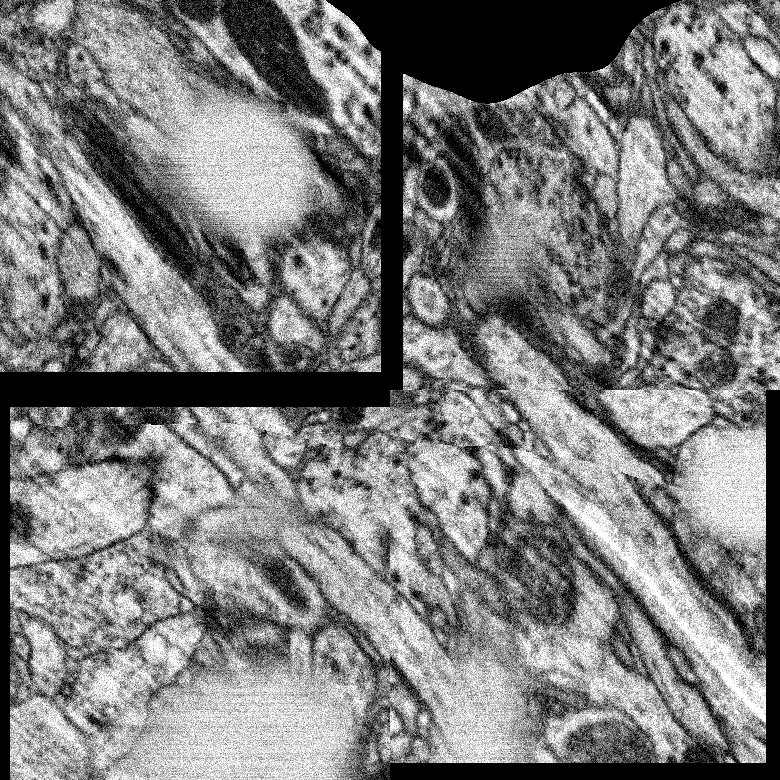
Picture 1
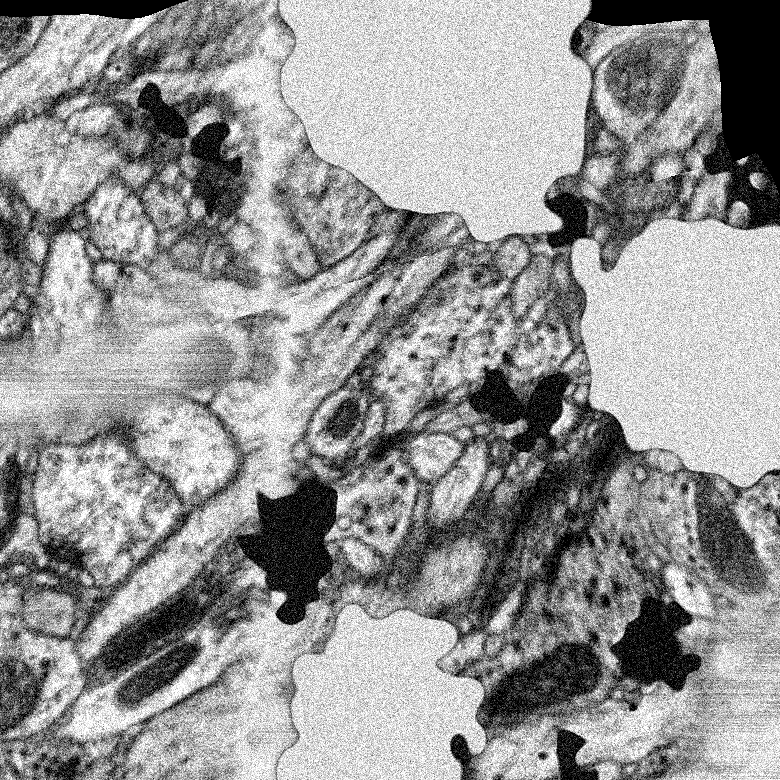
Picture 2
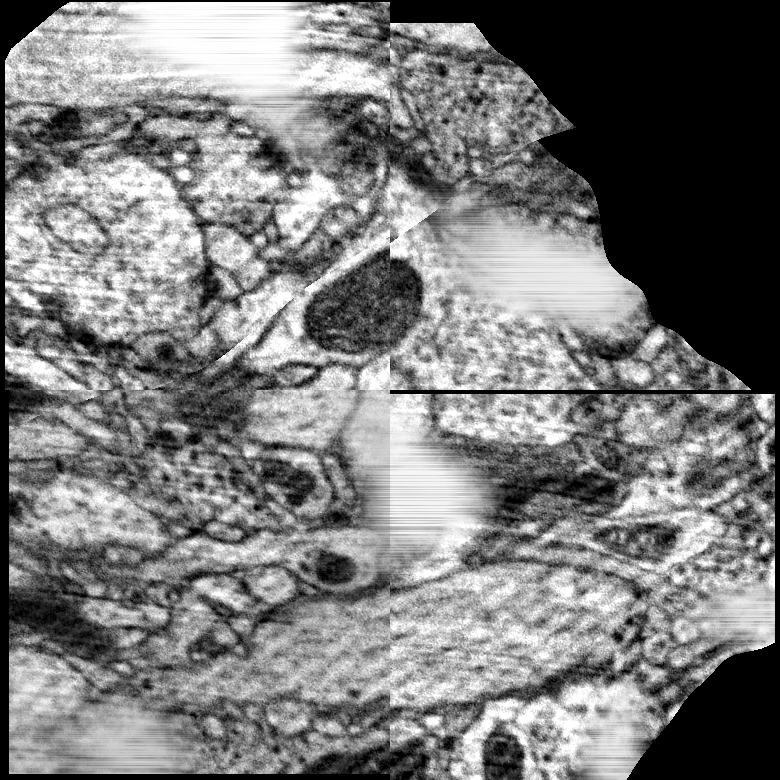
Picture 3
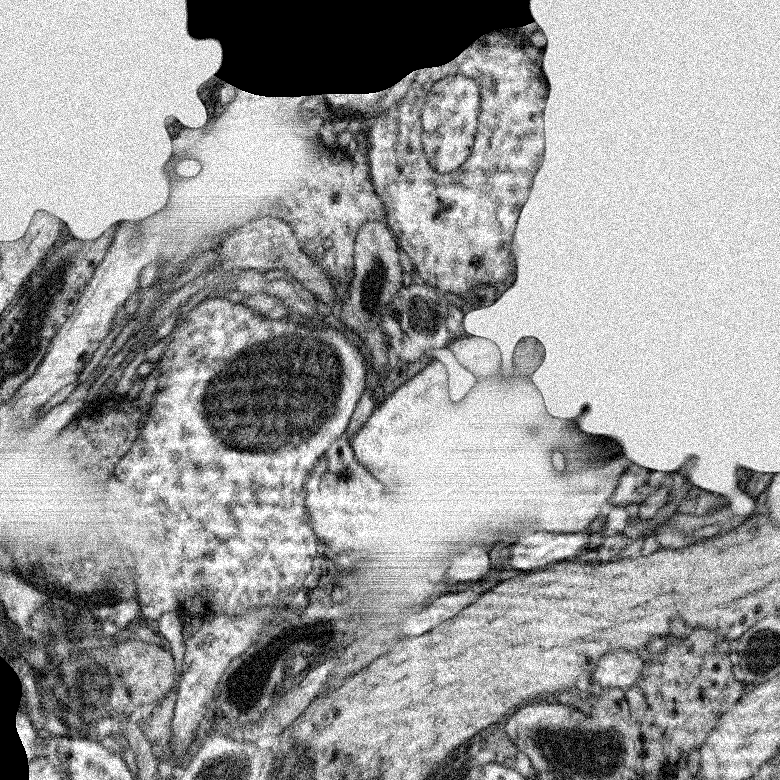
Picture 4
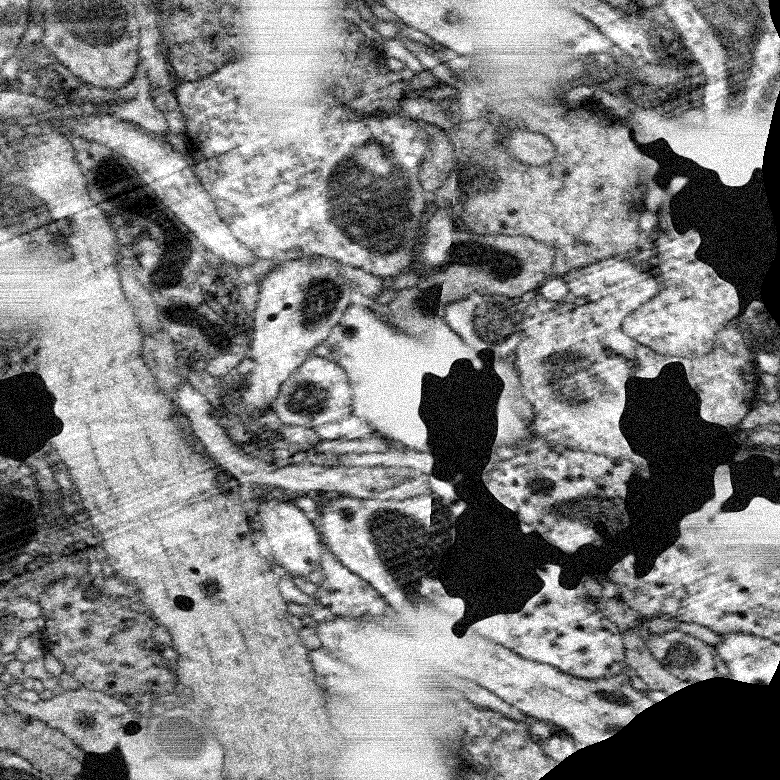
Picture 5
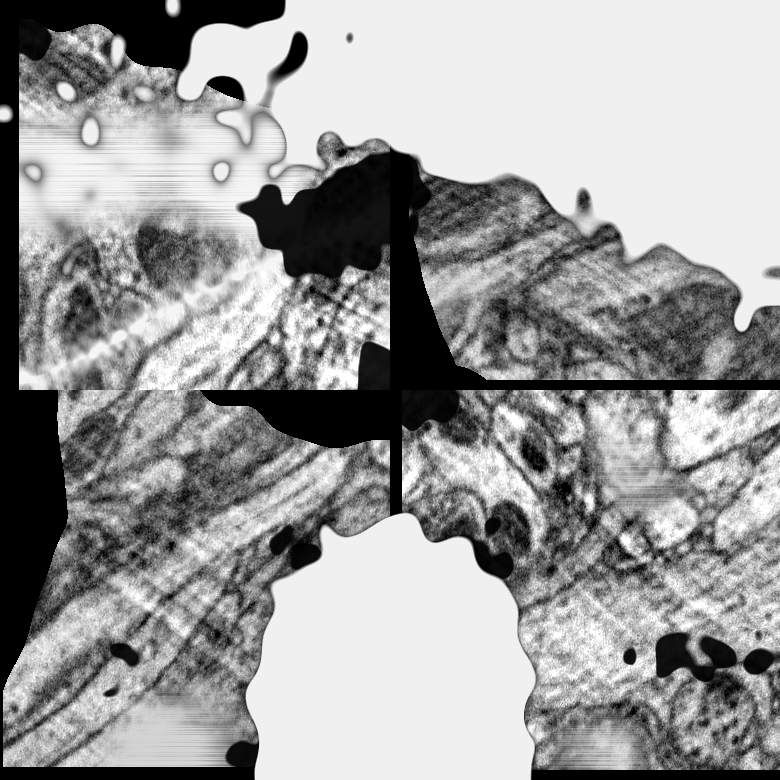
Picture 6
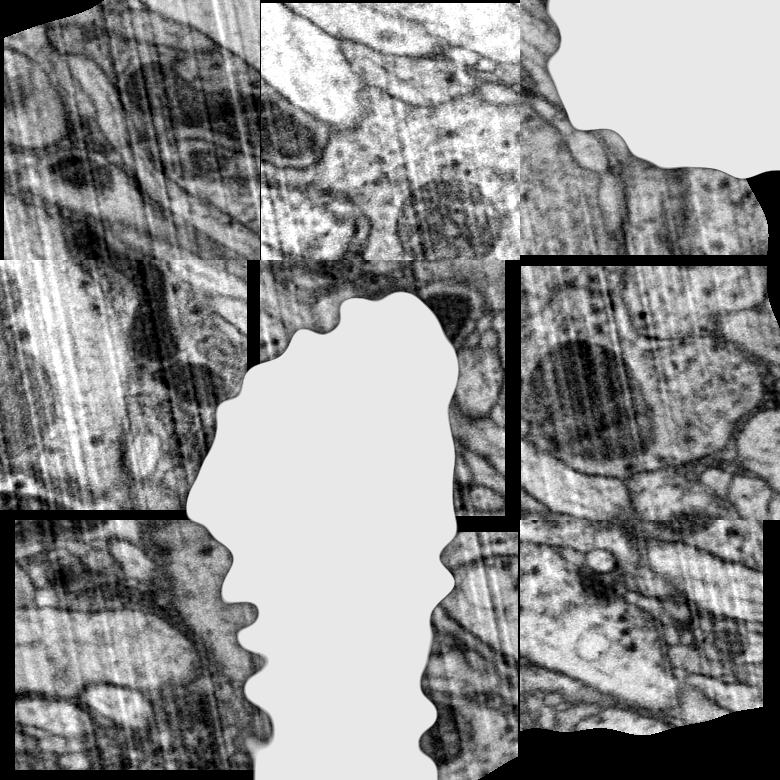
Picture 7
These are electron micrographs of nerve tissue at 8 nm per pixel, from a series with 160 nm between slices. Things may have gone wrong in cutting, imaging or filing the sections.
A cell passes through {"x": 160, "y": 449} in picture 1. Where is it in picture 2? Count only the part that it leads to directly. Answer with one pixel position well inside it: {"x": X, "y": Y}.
{"x": 257, "y": 411}

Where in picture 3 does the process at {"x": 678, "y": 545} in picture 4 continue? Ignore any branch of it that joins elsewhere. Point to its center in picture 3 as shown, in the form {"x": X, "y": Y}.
{"x": 192, "y": 617}

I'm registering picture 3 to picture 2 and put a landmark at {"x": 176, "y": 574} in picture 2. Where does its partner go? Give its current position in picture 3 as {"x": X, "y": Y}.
{"x": 514, "y": 459}

